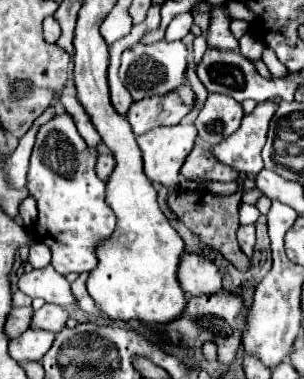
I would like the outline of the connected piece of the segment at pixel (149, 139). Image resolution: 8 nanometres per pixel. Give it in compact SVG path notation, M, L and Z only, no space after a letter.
M192 124L160 126L138 138L144 158L144 174L166 188L180 186L180 168L192 150L196 128Z

